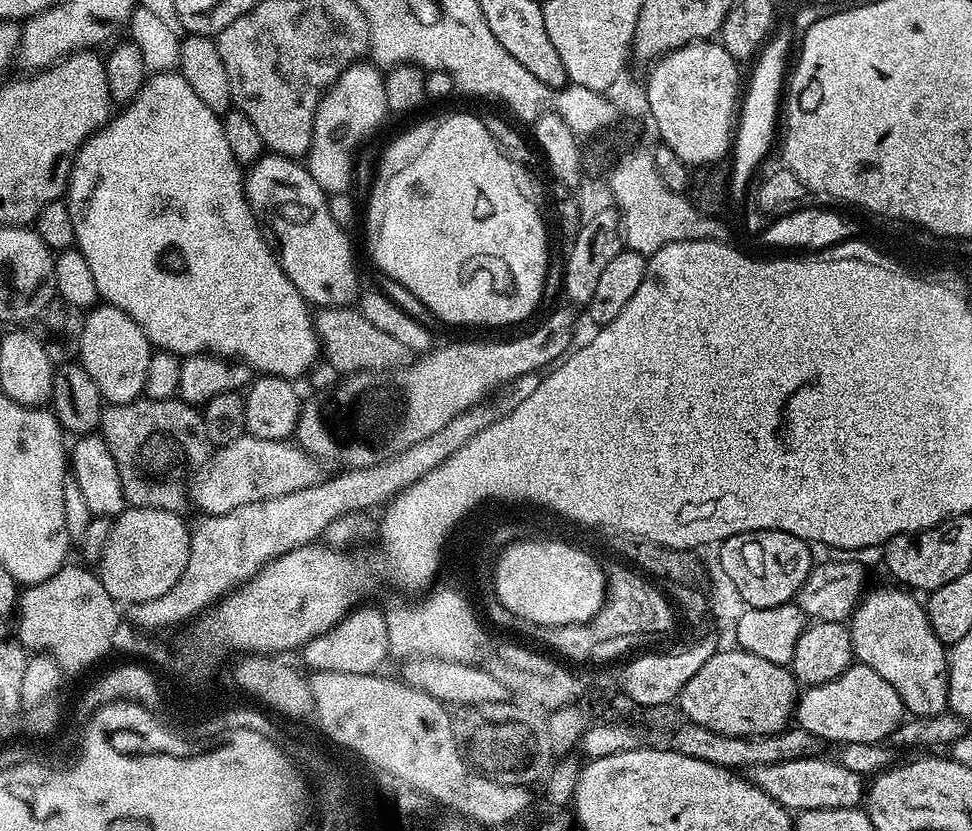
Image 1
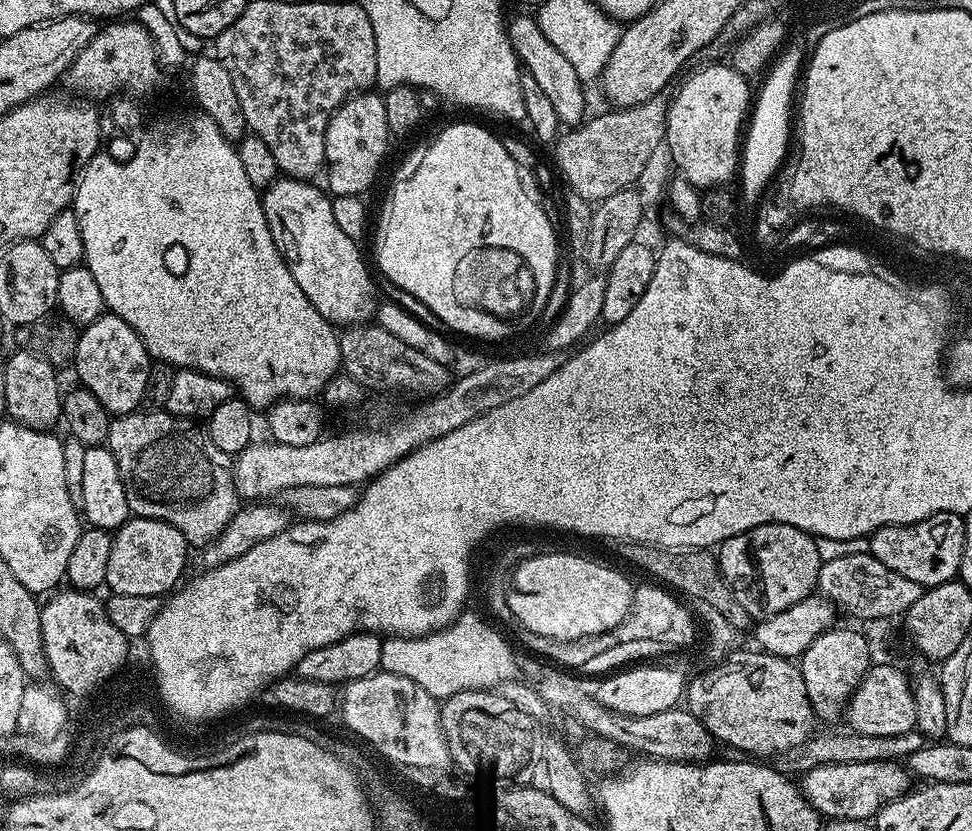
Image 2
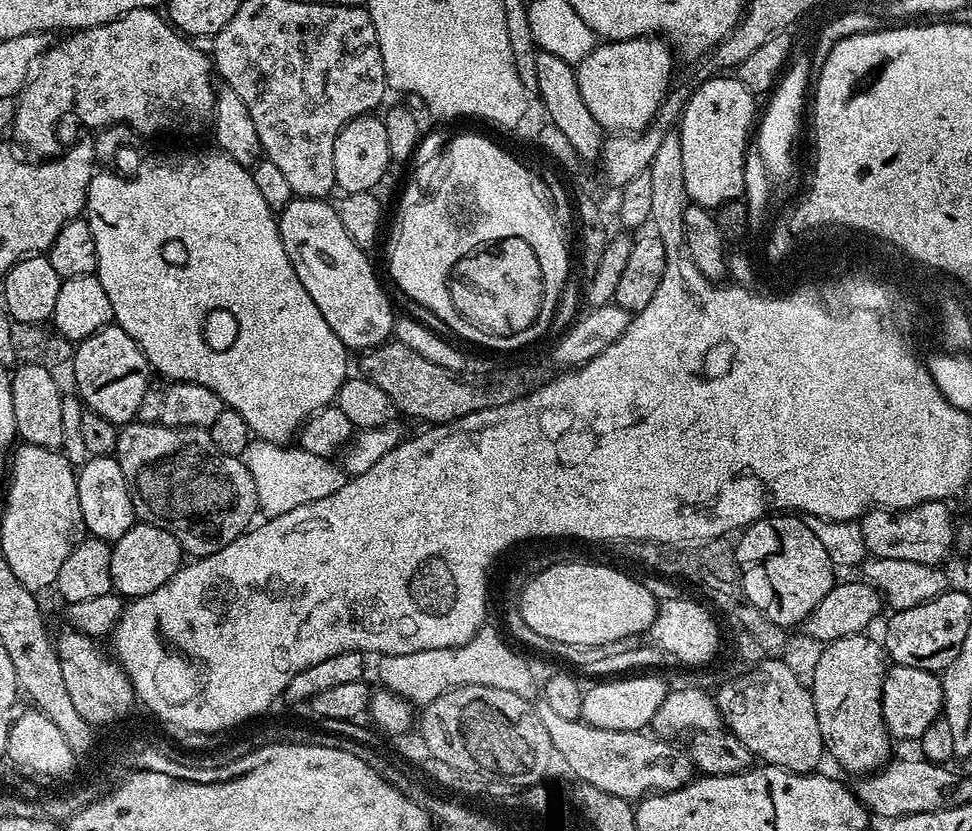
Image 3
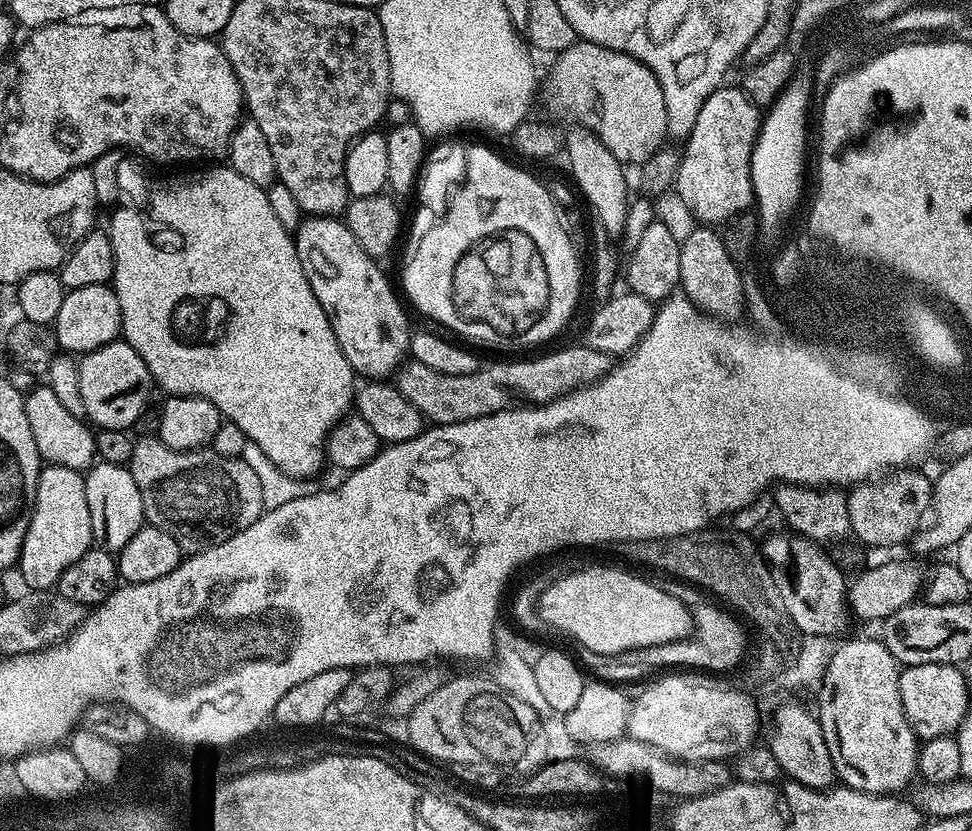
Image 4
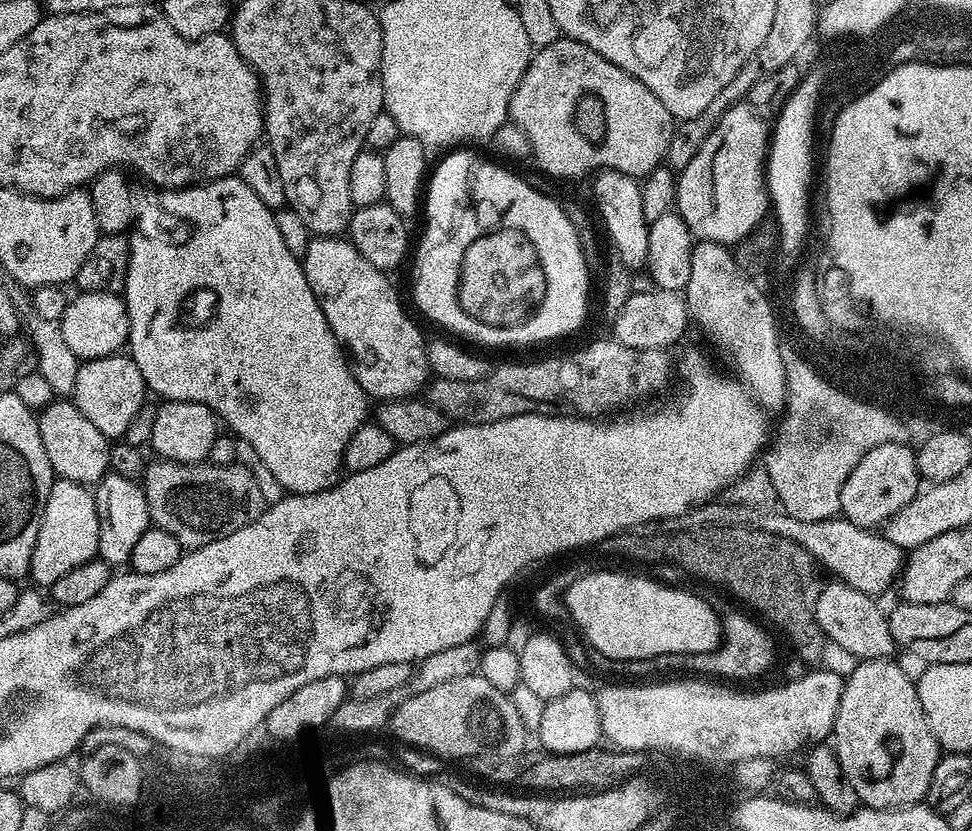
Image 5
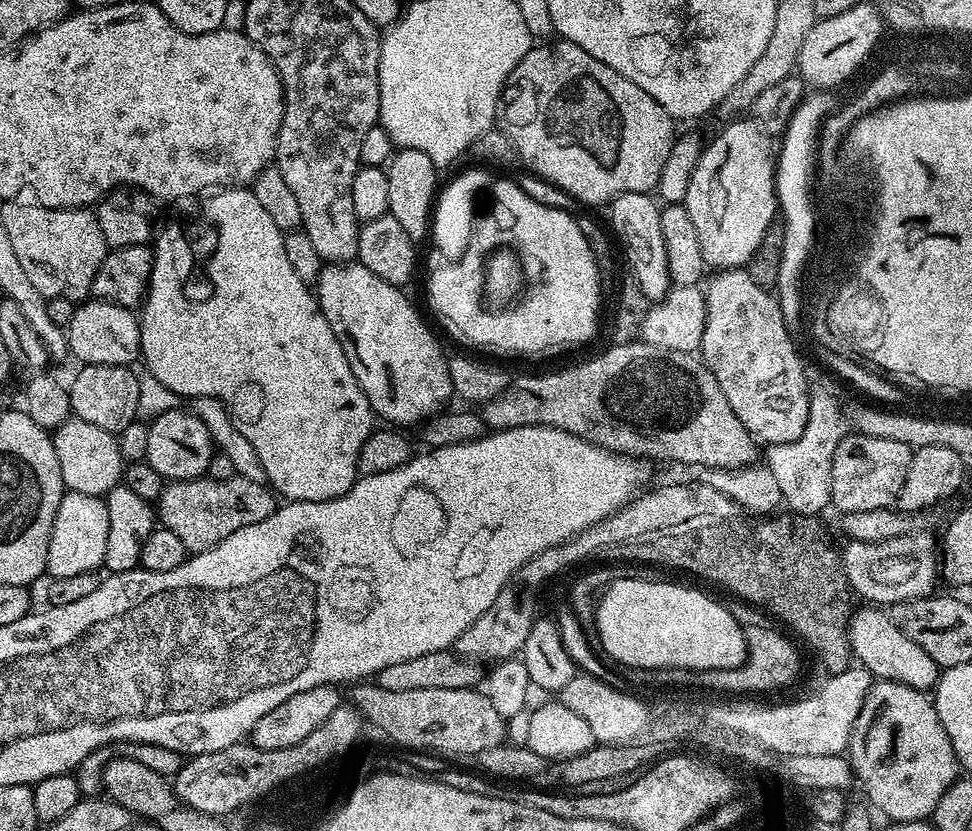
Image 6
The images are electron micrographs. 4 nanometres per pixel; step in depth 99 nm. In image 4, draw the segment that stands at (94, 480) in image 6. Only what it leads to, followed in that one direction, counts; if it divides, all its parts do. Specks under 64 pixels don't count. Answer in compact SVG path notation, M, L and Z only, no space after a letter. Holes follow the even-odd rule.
M46 386L32 387L24 396L24 405L26 419L30 422L30 435L45 465L66 466L75 472L84 472L92 467L97 459L93 429L81 417L70 414L70 410L66 410L66 406L62 406L62 401L54 395L54 390Z

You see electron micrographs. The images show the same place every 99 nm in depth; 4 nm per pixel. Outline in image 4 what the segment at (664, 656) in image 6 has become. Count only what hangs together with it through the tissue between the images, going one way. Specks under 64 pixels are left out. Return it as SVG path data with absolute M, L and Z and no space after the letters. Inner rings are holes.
M589 566L577 572L563 575L541 594L539 619L552 628L573 636L584 648L600 656L614 658L619 652L635 652L637 648L649 648L675 640L686 640L692 635L692 612L672 592L635 576L620 568L595 568Z

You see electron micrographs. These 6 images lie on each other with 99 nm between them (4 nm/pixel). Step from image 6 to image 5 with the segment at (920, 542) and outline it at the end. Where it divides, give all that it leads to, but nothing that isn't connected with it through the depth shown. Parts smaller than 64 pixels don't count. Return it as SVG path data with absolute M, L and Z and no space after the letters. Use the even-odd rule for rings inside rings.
M755 507L752 512L744 512L744 516L752 516L751 528L754 530L778 534L778 538L790 538L790 542L802 546L802 550L806 550L819 567L821 564L826 571L833 572L831 575L835 579L873 598L879 597L879 592L886 591L891 584L893 587L904 566L905 549L894 546L894 542L887 540L879 531L859 528L843 518L802 522L802 518L794 518L771 507Z

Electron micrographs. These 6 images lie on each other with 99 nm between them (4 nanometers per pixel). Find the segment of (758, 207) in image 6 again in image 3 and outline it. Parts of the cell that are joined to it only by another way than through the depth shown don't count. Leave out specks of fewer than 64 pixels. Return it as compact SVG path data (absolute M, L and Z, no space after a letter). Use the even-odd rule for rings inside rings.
M717 74L700 83L704 84L695 85L691 89L691 95L685 102L684 112L678 121L678 131L682 142L682 174L686 177L686 194L689 201L699 204L702 208L715 210L720 205L731 200L739 200L745 195L746 155L744 156L744 151L747 148L749 151L750 137L758 120L758 108L756 112L758 100L732 74Z

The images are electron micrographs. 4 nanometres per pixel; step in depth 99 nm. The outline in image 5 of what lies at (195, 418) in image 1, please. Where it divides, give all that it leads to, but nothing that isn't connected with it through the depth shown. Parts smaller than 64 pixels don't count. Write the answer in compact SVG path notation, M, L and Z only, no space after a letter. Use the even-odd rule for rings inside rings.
M159 458L145 467L142 487L146 494L148 519L155 527L178 538L181 549L201 548L234 530L242 530L264 513L266 503L254 482L254 474L239 462L218 466L211 462L179 464Z

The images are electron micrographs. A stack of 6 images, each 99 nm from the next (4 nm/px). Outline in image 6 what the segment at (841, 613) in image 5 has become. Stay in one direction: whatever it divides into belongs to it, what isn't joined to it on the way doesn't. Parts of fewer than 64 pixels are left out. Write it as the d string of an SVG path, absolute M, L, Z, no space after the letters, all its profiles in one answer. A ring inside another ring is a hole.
M876 606L860 607L853 611L852 619L848 621L848 637L853 657L867 668L873 677L897 680L900 684L918 689L919 692L935 689L942 669L934 662L934 658L930 658L930 654L926 654L926 650L922 650L918 642L906 638L906 634L898 630L887 611Z

